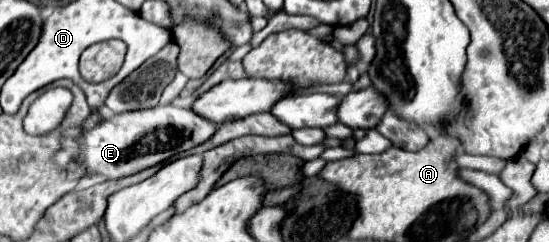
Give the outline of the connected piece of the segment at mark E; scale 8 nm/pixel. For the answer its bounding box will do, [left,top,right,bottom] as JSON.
[79,104,215,180]

